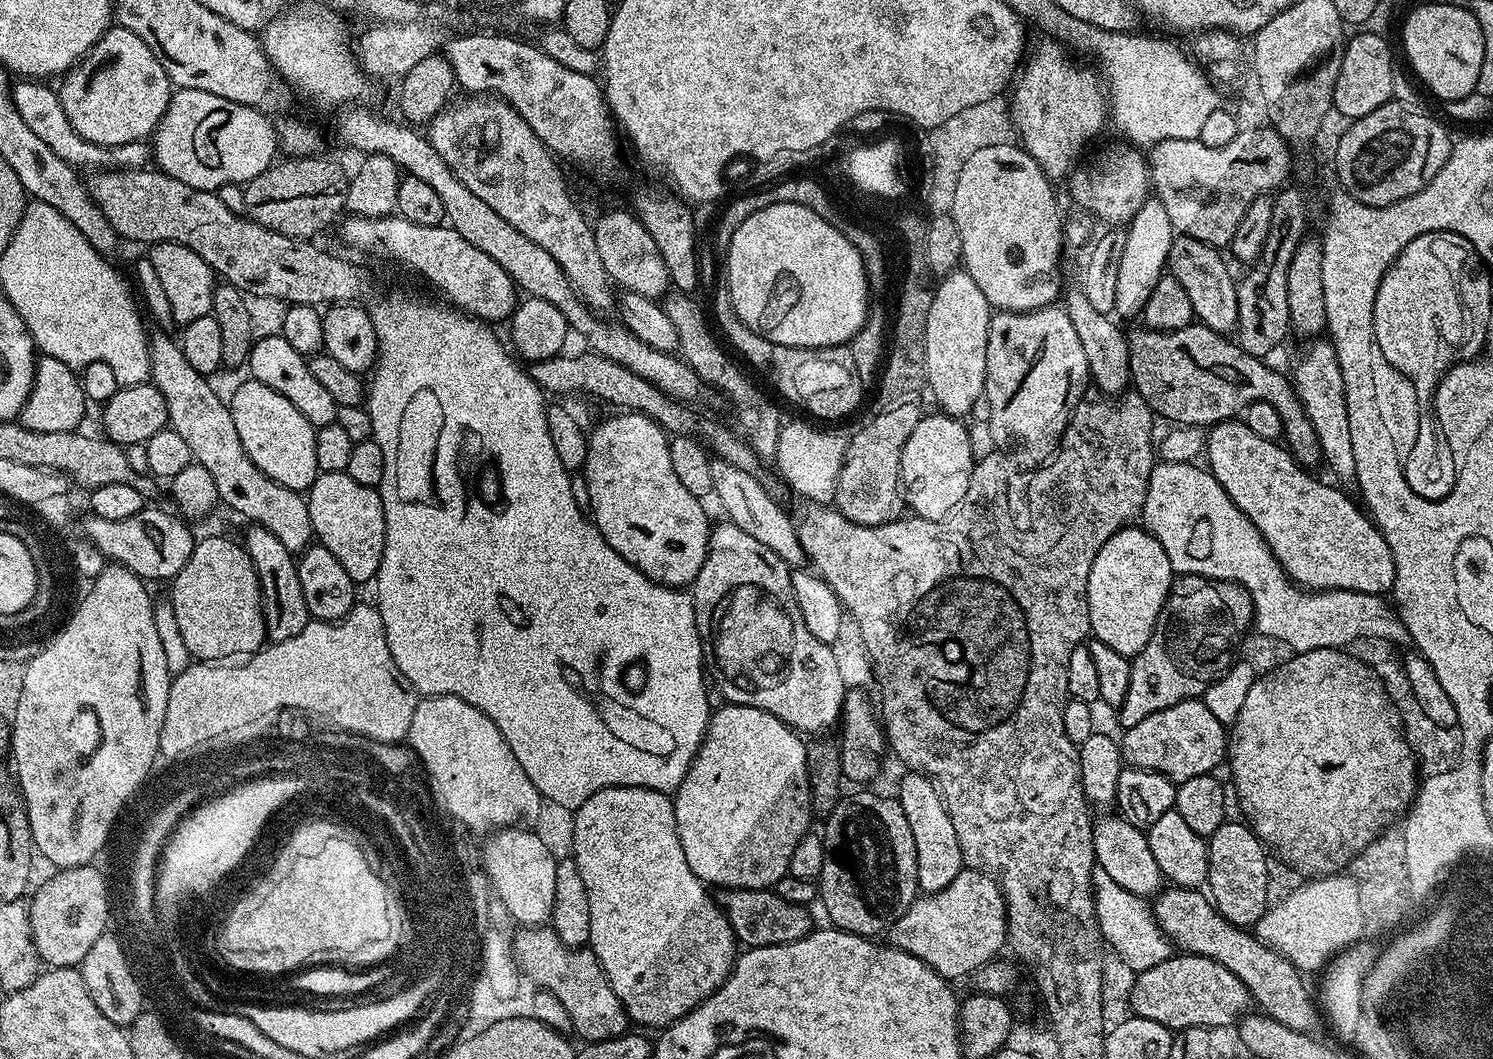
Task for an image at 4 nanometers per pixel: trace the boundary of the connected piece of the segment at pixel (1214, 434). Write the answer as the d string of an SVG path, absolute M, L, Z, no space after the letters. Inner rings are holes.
M1231 418L1215 423L1206 432L1206 461L1213 478L1226 490L1238 510L1254 522L1262 534L1274 558L1284 568L1288 579L1308 590L1354 590L1362 594L1388 594L1396 582L1396 563L1392 547L1375 523L1339 487L1319 484L1311 471L1305 470L1293 460L1292 453L1275 440L1254 434L1243 419Z

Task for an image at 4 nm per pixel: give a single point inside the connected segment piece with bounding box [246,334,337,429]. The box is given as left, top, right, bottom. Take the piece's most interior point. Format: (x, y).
(272, 361)

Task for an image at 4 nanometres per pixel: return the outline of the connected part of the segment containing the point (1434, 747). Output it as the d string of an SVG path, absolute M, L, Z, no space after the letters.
M1374 632L1357 633L1349 645L1351 655L1361 659L1381 680L1384 681L1384 689L1388 691L1388 697L1394 702L1398 710L1401 722L1404 723L1404 734L1408 738L1408 744L1412 747L1413 753L1418 757L1423 771L1428 776L1446 774L1460 761L1460 745L1462 743L1459 735L1451 728L1442 728L1426 716L1423 704L1416 697L1410 686L1410 678L1404 673L1402 656L1398 651L1398 645L1393 637L1379 635Z

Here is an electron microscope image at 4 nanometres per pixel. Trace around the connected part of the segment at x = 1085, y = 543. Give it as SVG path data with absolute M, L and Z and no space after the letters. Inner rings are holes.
M1135 390L1121 395L1118 402L1109 403L1107 399L1099 399L1081 400L1072 412L1068 428L1061 436L1054 455L1046 466L1037 467L1040 469L1029 478L1028 493L1024 496L1024 504L1028 509L1024 516L1016 516L1007 494L1000 489L1004 480L996 473L995 458L984 456L973 463L970 486L966 490L964 501L954 509L952 515L942 520L927 520L912 514L882 526L864 526L850 522L834 506L812 502L807 505L804 517L796 524L796 533L807 559L812 559L815 571L832 589L851 619L860 623L862 638L872 656L874 676L878 684L880 680L880 700L884 703L882 724L887 747L905 764L905 769L923 772L940 789L944 809L954 822L954 834L958 834L965 868L977 868L978 871L989 874L1013 872L1016 876L1025 876L1044 887L1043 895L1050 895L1056 904L1060 903L1061 907L1083 917L1095 909L1092 901L1092 875L1098 865L1092 833L1094 820L1093 817L1088 817L1090 804L1084 795L1084 787L1080 785L1080 749L1077 744L1070 742L1070 738L1066 738L1066 726L1062 726L1064 706L1069 699L1066 665L1070 662L1072 651L1089 639L1092 630L1088 613L1090 566L1094 566L1094 558L1098 558L1098 550L1102 550L1104 543L1116 532L1129 527L1135 521L1132 519L1135 516L1137 519L1143 513L1148 479L1154 467L1154 413L1148 404Z

